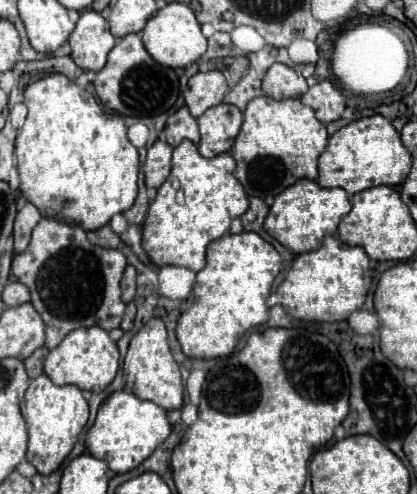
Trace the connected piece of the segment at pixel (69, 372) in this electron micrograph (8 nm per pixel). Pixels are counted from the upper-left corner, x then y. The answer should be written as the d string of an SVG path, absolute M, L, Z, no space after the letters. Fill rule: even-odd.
M99 326L77 328L69 332L69 336L65 336L63 342L55 350L51 350L45 358L45 374L53 380L53 384L57 386L73 384L89 392L103 392L113 382L117 368L119 368L117 344Z

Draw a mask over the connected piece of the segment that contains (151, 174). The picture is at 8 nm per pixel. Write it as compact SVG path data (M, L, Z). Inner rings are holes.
M157 140L149 148L147 160L143 164L143 174L145 174L145 186L147 188L159 188L165 182L165 178L171 172L171 154L173 154L173 148L163 140Z

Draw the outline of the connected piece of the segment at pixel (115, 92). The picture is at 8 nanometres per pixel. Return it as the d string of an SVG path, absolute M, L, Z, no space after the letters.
M141 34L123 36L107 56L107 64L95 76L95 92L103 106L123 116L157 116L167 112L179 94L179 78L173 68L159 66L141 42Z

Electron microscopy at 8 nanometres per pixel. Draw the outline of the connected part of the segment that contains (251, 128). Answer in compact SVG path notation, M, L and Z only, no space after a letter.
M269 96L253 98L243 112L243 126L231 148L237 162L235 176L249 196L277 196L299 178L317 180L317 158L327 146L327 130L315 118L315 112L299 98L273 100Z

